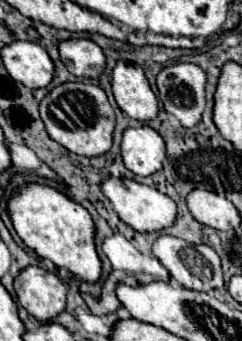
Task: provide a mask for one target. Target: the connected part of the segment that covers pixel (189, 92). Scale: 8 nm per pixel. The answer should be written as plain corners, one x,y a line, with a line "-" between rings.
188,62
166,66
158,74
156,84
168,114
174,114
186,128
192,128
200,122
206,86
206,74
200,66

